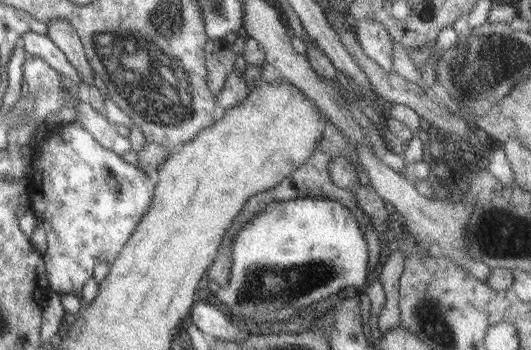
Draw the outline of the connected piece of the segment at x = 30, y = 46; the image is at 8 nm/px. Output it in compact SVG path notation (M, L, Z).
M26 32L22 36L22 47L27 55L42 58L59 74L70 78L73 83L82 83L78 70L67 60L66 54L47 36Z

